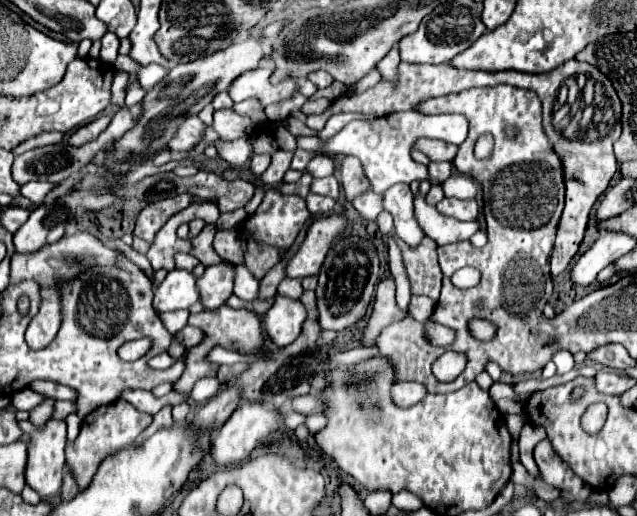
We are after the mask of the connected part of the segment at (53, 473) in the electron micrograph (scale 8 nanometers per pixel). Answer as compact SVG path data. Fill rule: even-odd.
M30 420L18 421L22 432L28 436L28 462L26 462L26 484L34 488L42 500L58 494L62 486L64 470L64 446L66 446L66 424L64 420L48 420L44 426L36 426Z

